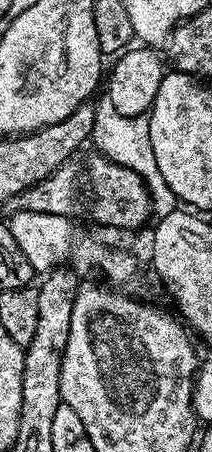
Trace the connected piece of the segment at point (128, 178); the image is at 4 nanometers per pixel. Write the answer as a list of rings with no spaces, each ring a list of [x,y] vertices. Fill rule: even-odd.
[[[103,155],[93,159],[92,173],[80,174],[74,166],[72,163],[63,165],[42,184],[25,189],[18,198],[19,208],[67,217],[75,214],[80,193],[85,193],[92,197],[92,217],[100,225],[109,225],[112,229],[136,229],[147,219],[152,209],[152,201],[148,198],[150,190],[137,173]]]

